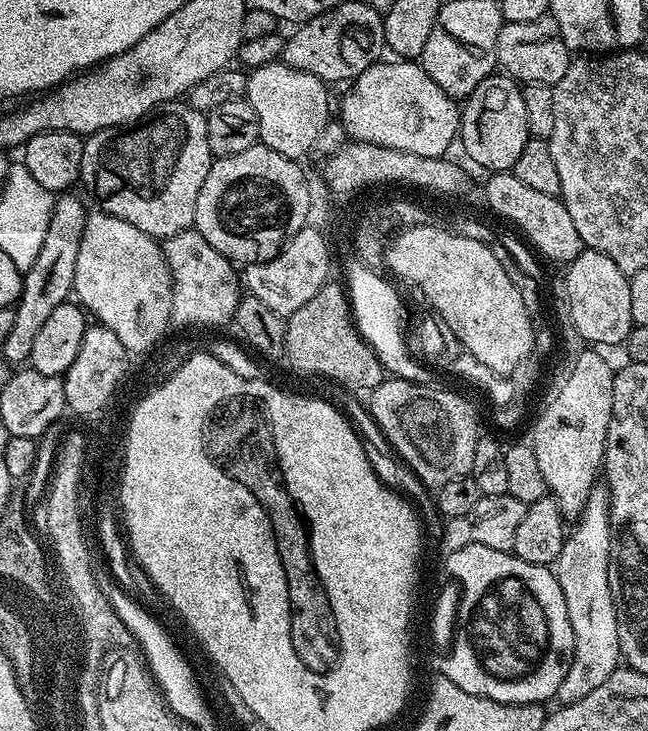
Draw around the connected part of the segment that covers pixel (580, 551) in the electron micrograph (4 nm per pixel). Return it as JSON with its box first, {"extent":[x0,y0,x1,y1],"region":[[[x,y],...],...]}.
{"extent":[554,484,622,702],"region":[[[597,484],[592,488],[586,506],[580,511],[575,521],[576,526],[567,533],[563,550],[554,564],[556,581],[562,586],[562,594],[566,598],[566,614],[570,614],[570,626],[574,626],[574,658],[570,662],[570,670],[566,678],[562,678],[559,699],[571,702],[578,698],[586,698],[590,690],[598,690],[616,668],[621,667],[622,657],[618,642],[618,622],[614,610],[614,598],[610,594],[609,582],[609,550],[612,548],[612,531],[609,526],[609,494],[607,487]]]}

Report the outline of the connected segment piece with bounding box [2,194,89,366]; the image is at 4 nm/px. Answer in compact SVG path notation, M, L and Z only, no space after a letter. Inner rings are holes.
M73 194L56 196L56 205L50 214L50 226L46 226L46 238L38 258L28 272L23 273L24 285L15 305L14 326L10 338L2 346L3 359L9 365L20 366L25 363L34 346L34 338L42 330L42 325L50 319L53 310L62 306L73 295L74 266L78 263L78 246L82 246L82 230L86 230L89 209Z

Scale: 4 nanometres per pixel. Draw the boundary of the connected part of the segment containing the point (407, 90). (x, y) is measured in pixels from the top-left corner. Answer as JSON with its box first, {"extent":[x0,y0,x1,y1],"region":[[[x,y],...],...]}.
{"extent":[338,58,462,156],"region":[[[399,58],[391,61],[393,64],[384,64],[385,62],[377,62],[371,64],[366,71],[358,74],[355,80],[351,81],[348,93],[344,96],[344,101],[340,104],[340,113],[338,119],[342,125],[343,131],[348,132],[353,141],[362,144],[377,144],[378,146],[390,146],[391,148],[406,148],[414,154],[422,154],[423,156],[444,156],[447,153],[447,148],[457,143],[460,135],[460,114],[462,111],[461,105],[457,103],[453,97],[446,94],[446,90],[442,90],[442,86],[438,86],[438,82],[434,82],[434,78],[430,78],[430,74],[426,74],[426,70],[420,67],[419,63],[411,60],[402,60]]]}

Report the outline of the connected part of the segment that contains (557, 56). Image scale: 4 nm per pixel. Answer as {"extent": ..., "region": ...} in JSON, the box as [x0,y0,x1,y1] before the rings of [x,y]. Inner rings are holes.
{"extent":[496,15,570,85],"region":[[[551,15],[538,18],[534,22],[505,22],[498,30],[496,63],[521,85],[553,85],[566,74],[570,63],[570,49],[562,38],[558,22]]]}

